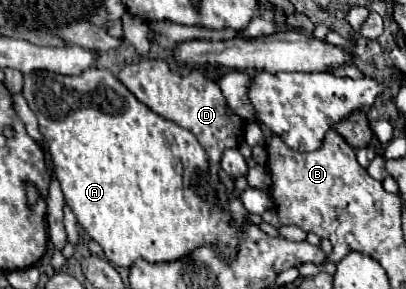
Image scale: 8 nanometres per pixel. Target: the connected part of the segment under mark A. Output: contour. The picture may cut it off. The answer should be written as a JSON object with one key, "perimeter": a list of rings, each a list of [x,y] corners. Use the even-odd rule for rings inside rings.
{"perimeter":[[[90,67],[80,75],[30,73],[24,75],[22,95],[38,117],[66,205],[74,211],[82,229],[104,249],[112,265],[130,267],[138,257],[150,263],[176,261],[200,245],[218,245],[222,255],[236,251],[242,237],[238,227],[246,219],[240,199],[230,199],[218,175],[210,171],[198,139],[140,103],[110,69]]]}

